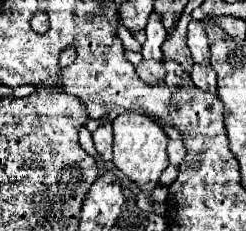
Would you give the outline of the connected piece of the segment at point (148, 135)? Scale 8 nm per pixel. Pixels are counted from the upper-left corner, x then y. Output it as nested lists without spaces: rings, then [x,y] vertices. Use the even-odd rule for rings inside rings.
[[[122,113],[118,115],[114,121],[114,159],[112,163],[128,177],[132,179],[142,191],[148,191],[152,203],[154,203],[154,213],[164,215],[165,206],[159,206],[152,197],[152,189],[158,185],[158,177],[162,175],[162,171],[168,167],[168,135],[162,131],[162,127],[158,123],[154,123],[150,117],[146,115],[138,115],[138,113]]]

